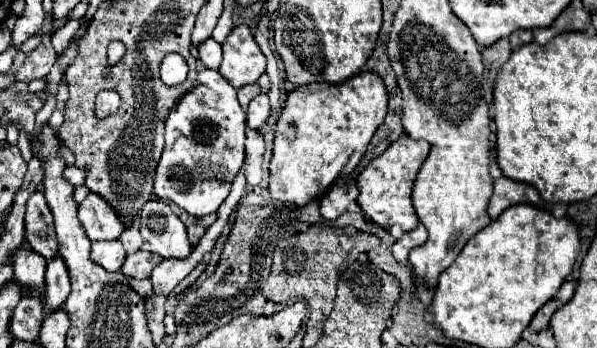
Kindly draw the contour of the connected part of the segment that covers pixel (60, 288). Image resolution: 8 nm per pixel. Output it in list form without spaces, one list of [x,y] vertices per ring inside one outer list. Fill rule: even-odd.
[[[55,257],[47,265],[45,273],[45,309],[57,311],[63,307],[69,293],[69,277],[67,267],[63,265],[61,257]]]

